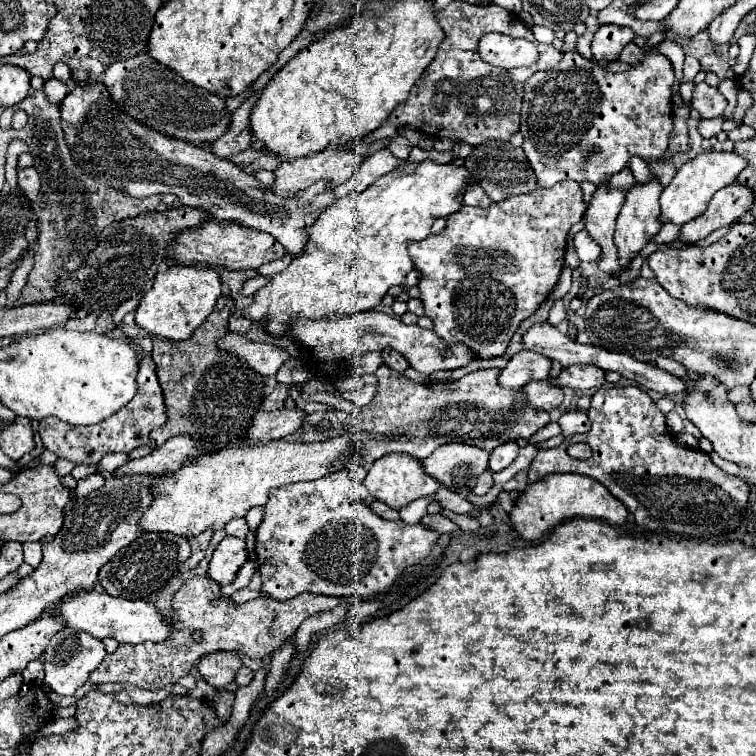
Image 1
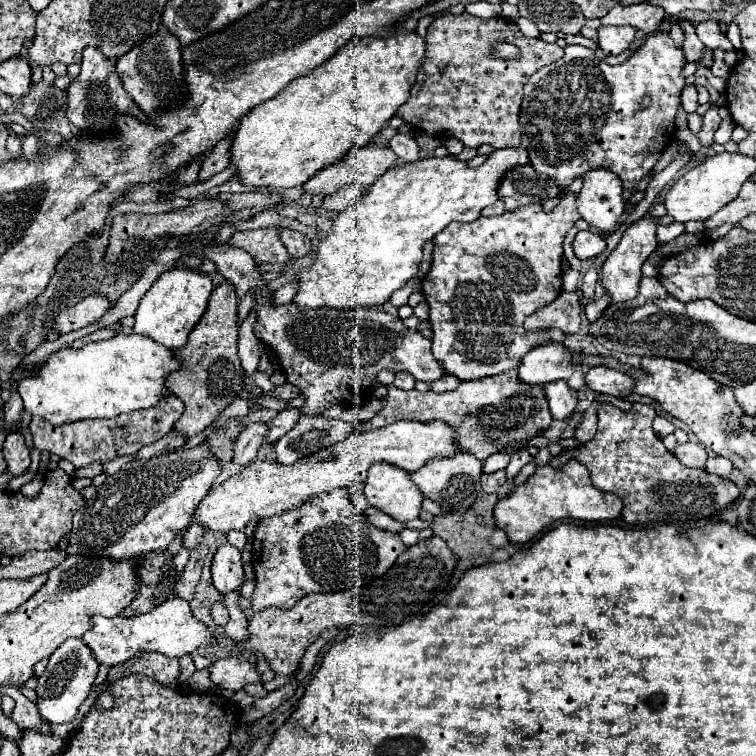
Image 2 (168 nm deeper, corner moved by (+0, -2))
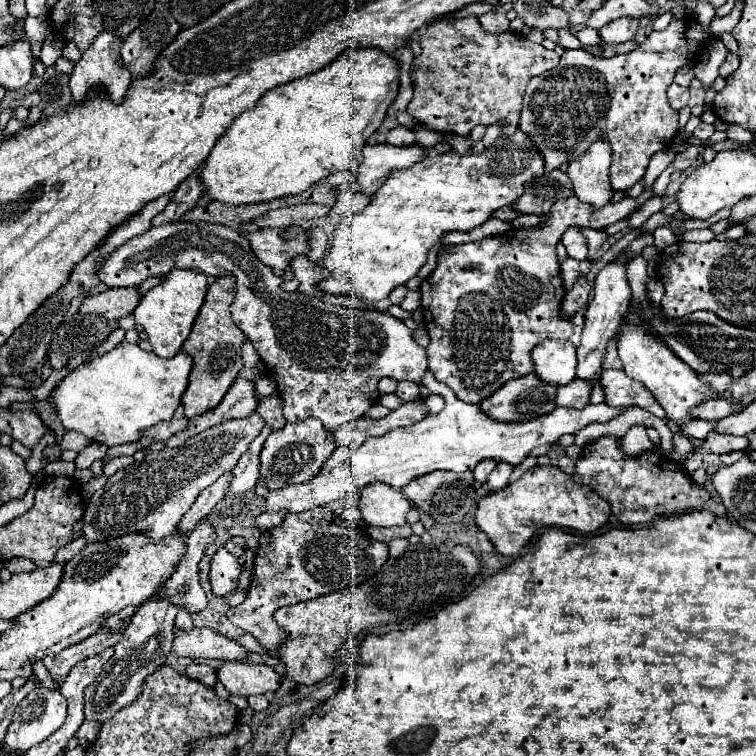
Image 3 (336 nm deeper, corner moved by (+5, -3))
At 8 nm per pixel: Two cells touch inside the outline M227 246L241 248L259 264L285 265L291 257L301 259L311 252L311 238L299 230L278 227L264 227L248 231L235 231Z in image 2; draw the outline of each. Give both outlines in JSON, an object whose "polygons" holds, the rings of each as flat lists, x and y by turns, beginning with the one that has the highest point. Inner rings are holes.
{"polygons":[[[278,226,277,231,281,234,283,244,287,248,287,253,289,253,291,257,301,259,311,252,311,238,302,234,299,230]],[[264,227,262,229,250,229,248,231,235,231,227,246,241,248,259,264,279,264,285,265,291,256,287,253,278,233,277,227]]]}

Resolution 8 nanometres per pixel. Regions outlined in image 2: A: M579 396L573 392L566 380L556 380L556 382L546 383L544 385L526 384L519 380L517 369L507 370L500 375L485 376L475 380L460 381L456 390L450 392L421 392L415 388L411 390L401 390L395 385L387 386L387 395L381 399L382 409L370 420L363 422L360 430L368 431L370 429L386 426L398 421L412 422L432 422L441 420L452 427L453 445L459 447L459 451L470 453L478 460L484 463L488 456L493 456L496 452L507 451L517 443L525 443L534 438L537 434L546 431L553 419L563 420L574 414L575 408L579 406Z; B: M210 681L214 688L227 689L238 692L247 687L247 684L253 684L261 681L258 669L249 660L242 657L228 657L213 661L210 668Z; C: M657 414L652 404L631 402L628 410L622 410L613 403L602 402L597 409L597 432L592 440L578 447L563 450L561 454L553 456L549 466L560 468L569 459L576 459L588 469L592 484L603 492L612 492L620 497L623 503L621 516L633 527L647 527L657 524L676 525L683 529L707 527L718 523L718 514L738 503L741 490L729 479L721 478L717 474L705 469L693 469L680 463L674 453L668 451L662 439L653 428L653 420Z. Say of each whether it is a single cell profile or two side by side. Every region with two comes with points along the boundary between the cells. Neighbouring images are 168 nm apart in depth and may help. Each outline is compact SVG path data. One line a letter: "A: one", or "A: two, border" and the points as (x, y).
A: two, border (542, 385), (543, 394), (552, 419)
B: one
C: one

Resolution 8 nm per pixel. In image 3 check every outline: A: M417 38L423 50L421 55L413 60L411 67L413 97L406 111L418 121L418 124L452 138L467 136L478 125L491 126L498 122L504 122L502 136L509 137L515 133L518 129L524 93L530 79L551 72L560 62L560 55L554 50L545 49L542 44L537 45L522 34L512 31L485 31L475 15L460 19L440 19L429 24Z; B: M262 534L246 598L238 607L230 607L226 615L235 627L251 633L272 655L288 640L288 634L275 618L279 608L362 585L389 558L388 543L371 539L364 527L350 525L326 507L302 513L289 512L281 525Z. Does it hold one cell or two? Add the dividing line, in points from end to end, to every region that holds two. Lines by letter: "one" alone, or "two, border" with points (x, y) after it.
A: one
B: one

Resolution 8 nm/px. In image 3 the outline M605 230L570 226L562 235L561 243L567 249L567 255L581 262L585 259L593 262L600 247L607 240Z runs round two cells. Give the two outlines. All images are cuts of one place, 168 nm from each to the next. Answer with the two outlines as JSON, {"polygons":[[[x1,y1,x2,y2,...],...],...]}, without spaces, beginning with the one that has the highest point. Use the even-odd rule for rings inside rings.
{"polygons":[[[570,226,562,235,560,241,567,249,567,255,581,262,588,259,589,247,587,239,581,234,580,226]],[[581,228,581,234,587,239,587,244,589,247,588,260,593,262,595,255,598,253,600,247,607,240,607,235,605,230,602,229,591,229,591,228]]]}

